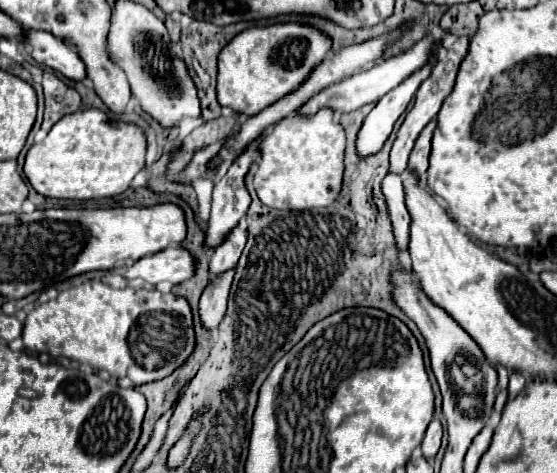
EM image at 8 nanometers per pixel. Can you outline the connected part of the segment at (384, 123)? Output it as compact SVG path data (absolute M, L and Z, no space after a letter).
M440 49L436 53L436 57L424 69L416 71L404 83L400 83L396 89L392 89L388 95L384 95L384 99L380 99L376 103L376 107L366 115L362 127L360 127L358 135L356 135L356 153L358 153L360 159L364 159L368 155L374 155L386 143L388 135L392 133L394 123L404 113L406 105L414 97L414 93L420 87L420 83L430 75L432 63L438 59L438 55L442 51L444 49Z

